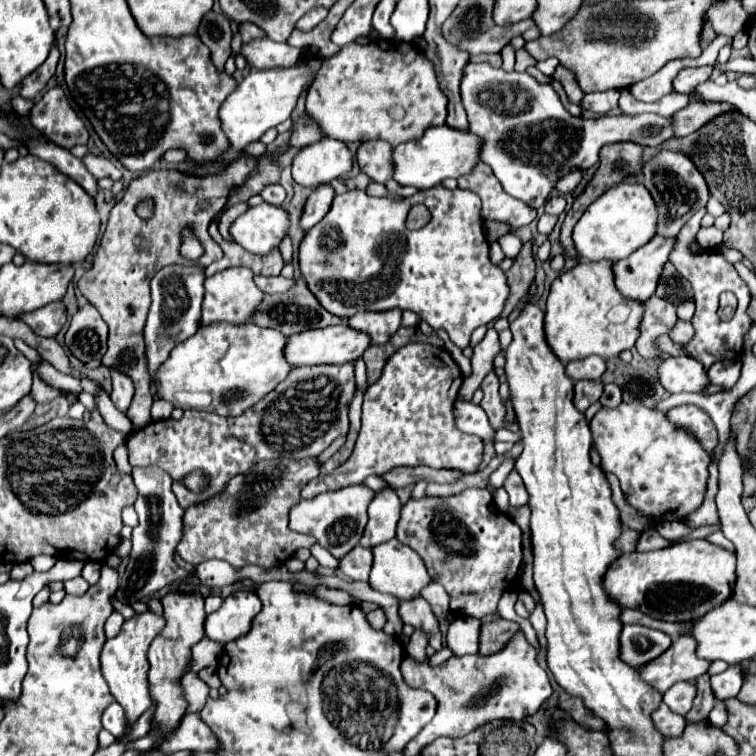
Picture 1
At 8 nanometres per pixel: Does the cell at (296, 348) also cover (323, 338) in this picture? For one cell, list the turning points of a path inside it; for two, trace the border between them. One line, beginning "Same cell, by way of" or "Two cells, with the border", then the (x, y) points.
Same cell, by way of (309, 345)

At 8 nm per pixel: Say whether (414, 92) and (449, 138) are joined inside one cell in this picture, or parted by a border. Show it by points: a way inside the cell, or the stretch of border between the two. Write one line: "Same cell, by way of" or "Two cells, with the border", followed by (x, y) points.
Two cells, with the border (394, 148), (401, 143), (418, 139), (425, 132), (425, 129), (429, 127), (446, 124)

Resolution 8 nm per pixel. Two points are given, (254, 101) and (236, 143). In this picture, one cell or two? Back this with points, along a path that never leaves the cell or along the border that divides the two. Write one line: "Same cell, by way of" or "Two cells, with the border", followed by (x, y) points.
Same cell, by way of (240, 142)

